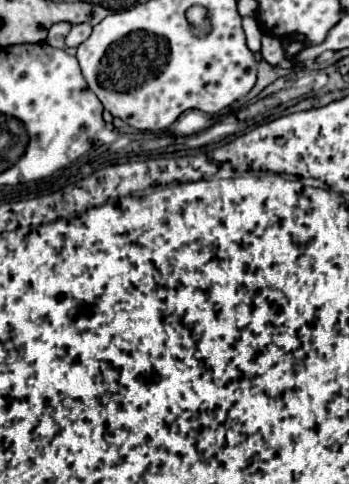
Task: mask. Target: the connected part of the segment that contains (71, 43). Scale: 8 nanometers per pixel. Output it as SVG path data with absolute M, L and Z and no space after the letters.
M88 23L73 25L69 34L65 38L66 47L77 47L85 41L91 34L92 26Z

